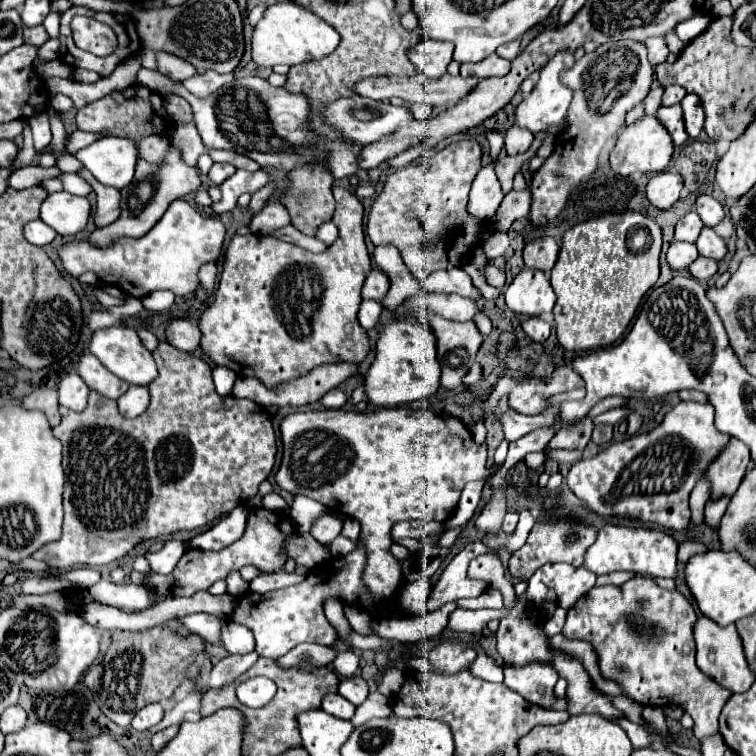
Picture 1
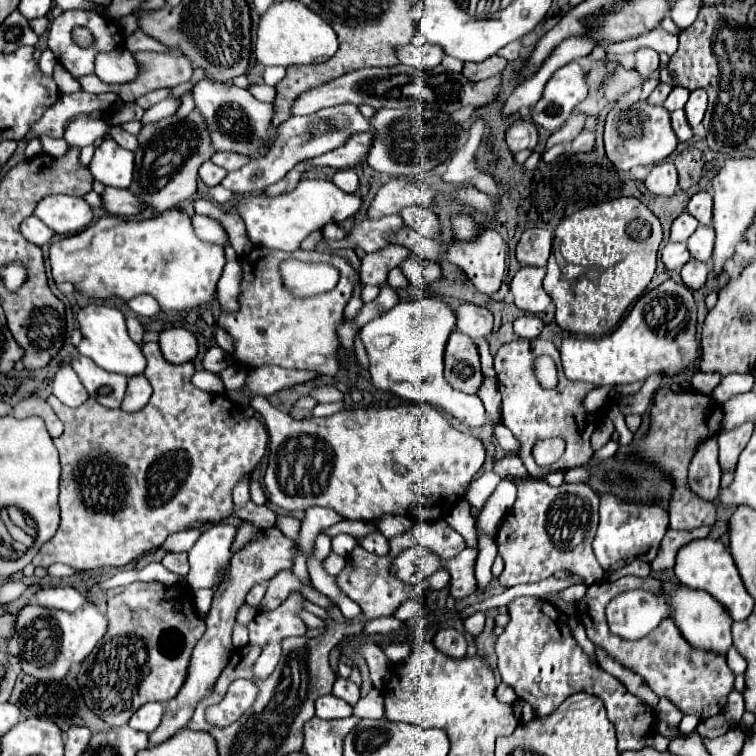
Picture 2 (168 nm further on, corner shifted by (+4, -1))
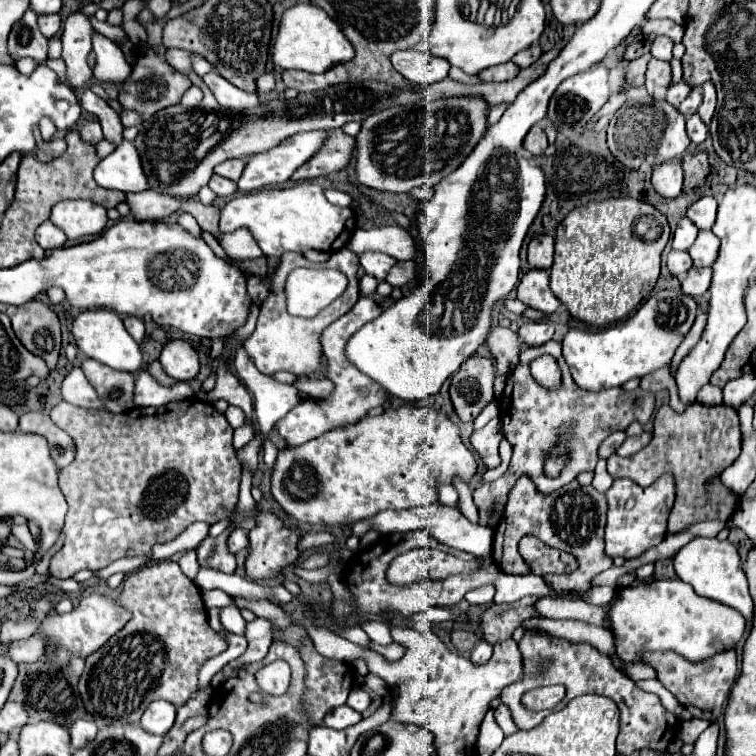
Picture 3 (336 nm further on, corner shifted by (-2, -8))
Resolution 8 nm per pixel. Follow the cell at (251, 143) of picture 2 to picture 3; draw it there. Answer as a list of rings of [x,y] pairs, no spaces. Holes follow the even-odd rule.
[[[217,72],[205,74],[203,82],[209,86],[209,90],[213,92],[213,96],[217,98],[217,102],[225,108],[235,108],[235,110],[247,110],[257,106],[257,94],[249,94],[245,90],[235,88],[231,82],[227,82],[223,76],[219,76]]]

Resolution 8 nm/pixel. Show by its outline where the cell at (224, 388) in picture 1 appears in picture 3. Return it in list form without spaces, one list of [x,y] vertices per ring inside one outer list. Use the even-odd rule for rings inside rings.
[[[143,370],[135,382],[135,406],[163,406],[171,400],[185,398],[193,398],[193,390],[187,382],[163,386],[147,370]]]

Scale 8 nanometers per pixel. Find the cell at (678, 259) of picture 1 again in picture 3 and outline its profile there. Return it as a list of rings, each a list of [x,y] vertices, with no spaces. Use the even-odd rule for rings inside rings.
[[[671,250],[669,256],[667,256],[667,268],[671,274],[675,276],[681,276],[685,274],[689,268],[691,268],[691,256],[687,252],[677,252],[677,250]]]

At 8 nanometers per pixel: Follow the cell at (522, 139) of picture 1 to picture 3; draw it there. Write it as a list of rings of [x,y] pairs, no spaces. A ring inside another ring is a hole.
[[[535,124],[535,126],[529,130],[529,134],[527,134],[523,146],[525,146],[533,156],[541,156],[541,154],[547,150],[547,146],[549,146],[545,130]]]

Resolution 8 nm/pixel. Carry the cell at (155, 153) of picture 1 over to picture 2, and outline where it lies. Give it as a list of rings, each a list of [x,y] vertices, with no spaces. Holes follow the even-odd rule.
[[[111,127],[109,133],[111,133],[111,137],[113,137],[121,147],[125,147],[125,149],[129,149],[129,151],[133,151],[133,153],[139,149],[139,141],[137,141],[135,135],[125,133],[125,131],[121,131],[119,127]]]

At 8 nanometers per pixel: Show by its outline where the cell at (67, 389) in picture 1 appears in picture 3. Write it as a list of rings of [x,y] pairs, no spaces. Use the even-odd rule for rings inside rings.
[[[73,368],[63,384],[61,384],[61,394],[63,394],[63,400],[75,404],[75,406],[81,406],[81,408],[103,408],[103,402],[99,402],[99,396],[95,392],[95,388],[87,382],[85,374],[81,368]]]

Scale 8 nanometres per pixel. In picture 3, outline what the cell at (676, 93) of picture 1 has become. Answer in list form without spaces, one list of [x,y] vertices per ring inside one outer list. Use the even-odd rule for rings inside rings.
[[[695,86],[693,90],[691,90],[691,94],[679,104],[679,112],[683,112],[685,116],[691,116],[691,114],[695,114],[697,112],[697,108],[699,108],[699,104],[701,104],[701,88],[699,86]]]

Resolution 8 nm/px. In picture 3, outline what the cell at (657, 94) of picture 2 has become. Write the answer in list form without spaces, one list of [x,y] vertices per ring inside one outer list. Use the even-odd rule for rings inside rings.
[[[679,80],[679,82],[675,82],[675,84],[669,88],[669,92],[667,92],[667,102],[673,104],[673,106],[679,106],[679,104],[689,96],[691,90],[693,90],[693,88],[691,88],[685,80]]]

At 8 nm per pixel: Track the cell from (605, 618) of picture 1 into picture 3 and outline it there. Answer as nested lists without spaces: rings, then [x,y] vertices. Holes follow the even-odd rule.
[[[725,650],[715,654],[713,658],[707,658],[703,662],[691,664],[683,656],[675,652],[647,652],[643,656],[645,664],[653,666],[657,670],[657,678],[661,684],[679,700],[681,706],[685,706],[695,718],[707,718],[717,720],[727,704],[731,686],[737,678],[737,656],[735,650]]]

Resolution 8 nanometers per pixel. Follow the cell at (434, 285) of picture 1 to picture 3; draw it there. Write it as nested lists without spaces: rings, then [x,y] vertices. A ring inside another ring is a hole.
[[[397,262],[391,272],[385,276],[385,282],[395,286],[407,286],[411,280],[417,278],[417,264],[415,262]]]

